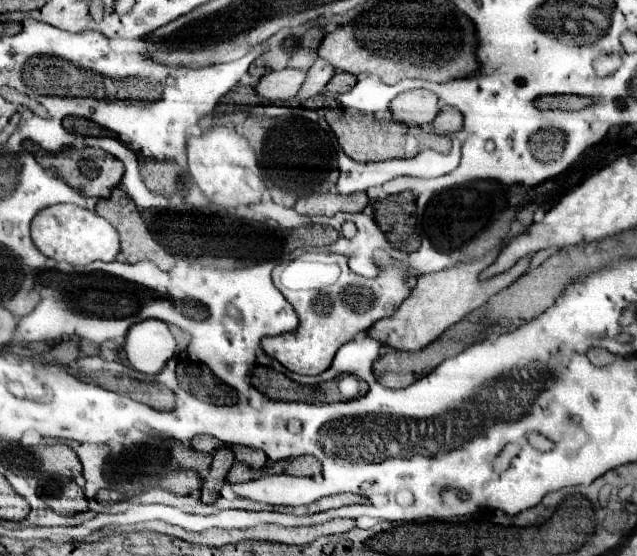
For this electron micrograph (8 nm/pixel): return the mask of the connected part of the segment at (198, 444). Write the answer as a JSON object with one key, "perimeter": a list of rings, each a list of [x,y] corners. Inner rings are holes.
{"perimeter":[[[197,436],[197,438],[191,440],[191,446],[193,446],[195,450],[199,450],[199,452],[213,454],[215,450],[221,448],[221,442],[215,440],[215,438],[211,438],[211,436]]]}

